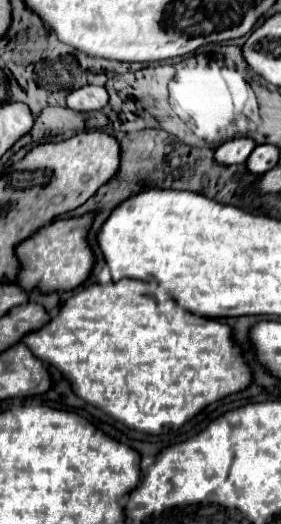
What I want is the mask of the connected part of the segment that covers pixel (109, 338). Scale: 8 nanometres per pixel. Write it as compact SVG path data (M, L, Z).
M136 279L84 285L82 291L60 305L56 317L40 329L26 333L22 343L44 365L54 367L66 377L76 397L118 423L152 435L180 427L208 403L244 389L252 377L240 347L230 337L230 327L184 311L162 287Z

